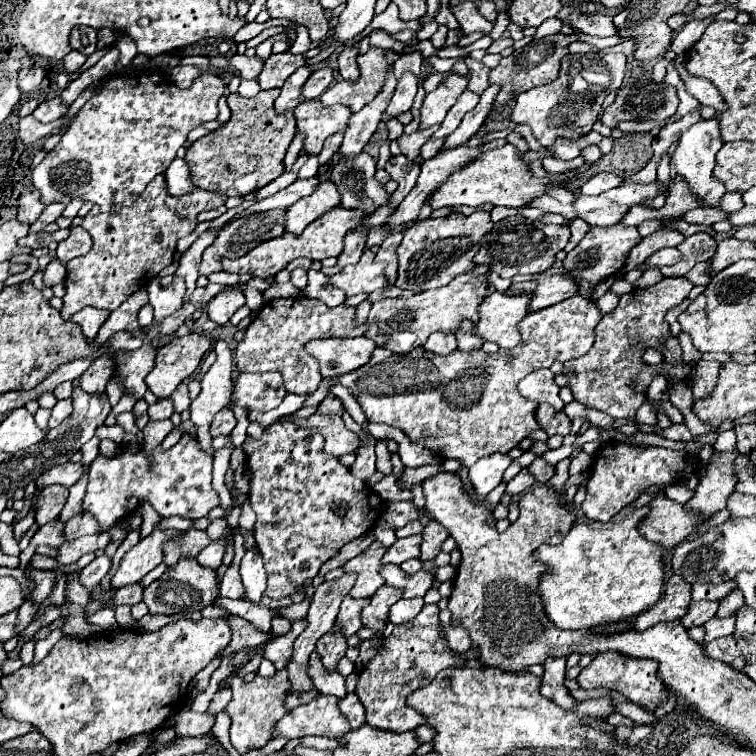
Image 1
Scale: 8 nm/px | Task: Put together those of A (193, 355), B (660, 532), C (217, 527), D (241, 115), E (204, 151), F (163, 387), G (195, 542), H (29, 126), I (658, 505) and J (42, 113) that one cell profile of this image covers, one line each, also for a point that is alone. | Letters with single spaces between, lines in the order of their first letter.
A F
B I
C
D E
G
H
J

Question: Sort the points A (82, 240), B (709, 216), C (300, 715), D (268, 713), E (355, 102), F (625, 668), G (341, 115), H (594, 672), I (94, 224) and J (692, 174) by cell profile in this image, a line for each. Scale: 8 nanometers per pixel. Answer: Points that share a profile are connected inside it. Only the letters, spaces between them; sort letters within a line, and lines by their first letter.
A
B
C
D
E
F H
G
I
J

